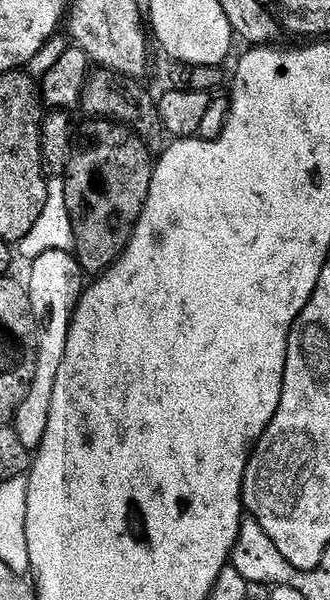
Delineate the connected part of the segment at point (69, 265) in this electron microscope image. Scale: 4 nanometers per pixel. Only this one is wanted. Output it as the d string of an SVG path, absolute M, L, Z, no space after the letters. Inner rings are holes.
M48 250L40 254L29 265L30 280L28 279L28 291L32 310L38 319L40 329L40 351L38 354L38 369L34 375L33 399L49 402L52 398L52 390L56 386L56 374L60 362L64 358L66 339L70 329L70 321L74 318L74 310L78 307L78 299L84 291L84 273L78 265L77 255L73 251L61 252L60 250Z

